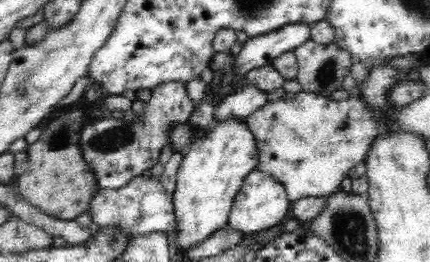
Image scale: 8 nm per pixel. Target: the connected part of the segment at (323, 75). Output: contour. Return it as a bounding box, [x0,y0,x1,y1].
[293,38,355,96]

